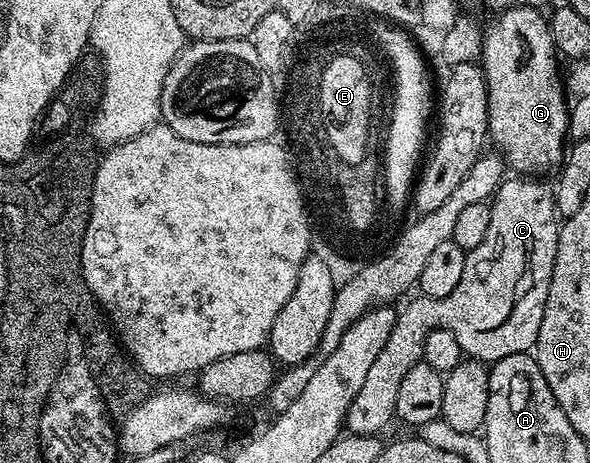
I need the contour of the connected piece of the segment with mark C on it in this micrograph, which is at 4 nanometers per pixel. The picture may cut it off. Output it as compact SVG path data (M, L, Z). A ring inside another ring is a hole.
M534 176L510 177L507 177L492 195L492 220L488 224L488 232L484 240L476 244L476 248L468 251L464 260L464 273L460 275L460 284L456 284L456 289L448 292L448 296L439 298L415 296L402 311L397 311L394 327L388 336L388 344L380 348L376 364L372 364L360 392L356 392L356 400L352 400L346 413L344 426L349 433L378 436L390 421L395 421L394 409L396 396L400 392L400 380L404 380L404 375L411 370L412 364L422 361L424 340L428 340L428 332L452 332L465 357L476 358L487 364L499 362L504 356L533 351L534 341L540 332L540 320L544 320L544 304L548 300L548 284L552 280L552 268L556 260L560 222L556 217L554 195L547 183L545 186L544 183L538 182L542 180Z

